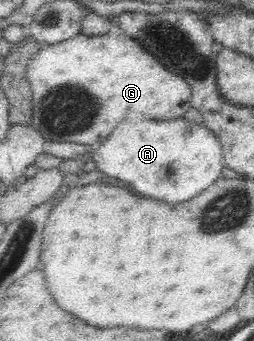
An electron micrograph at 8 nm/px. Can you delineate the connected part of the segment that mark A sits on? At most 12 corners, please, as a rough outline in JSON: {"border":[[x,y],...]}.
{"border":[[122,120],[92,160],[180,204],[223,177],[204,124]]}

